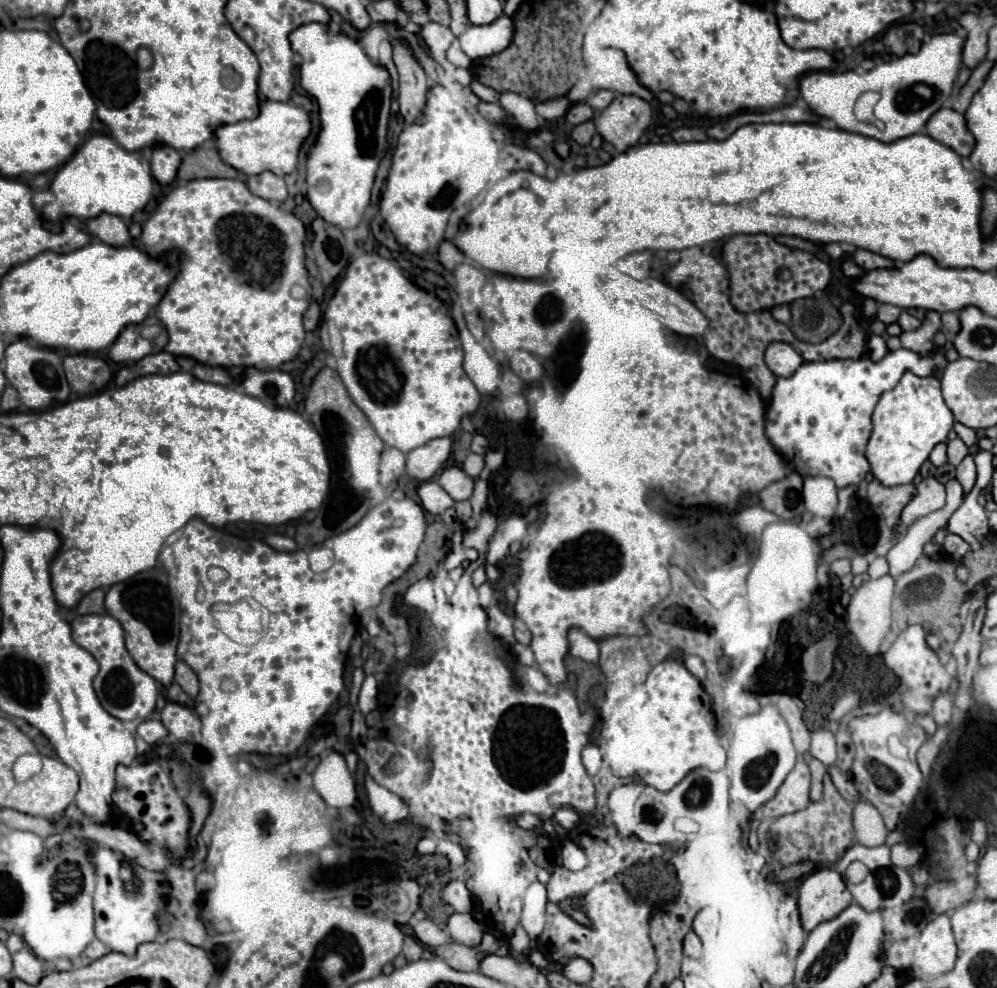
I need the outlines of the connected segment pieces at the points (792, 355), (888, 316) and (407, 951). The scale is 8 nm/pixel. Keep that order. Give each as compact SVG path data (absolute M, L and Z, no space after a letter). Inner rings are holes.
M771 343L765 351L765 363L777 377L791 377L803 363L803 357L787 343Z
M879 305L877 307L877 319L881 319L885 325L889 325L889 323L895 323L897 319L899 319L899 315L901 315L901 309L899 307L895 307L895 305Z
M405 937L405 943L403 943L403 955L405 955L405 959L407 961L417 961L417 959L421 959L421 953L423 953L421 945L413 937Z

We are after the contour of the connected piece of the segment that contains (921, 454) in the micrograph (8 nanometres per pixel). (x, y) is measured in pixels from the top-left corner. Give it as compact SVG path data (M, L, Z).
M905 373L895 389L881 395L871 421L873 433L865 447L865 457L871 465L873 477L885 487L895 487L911 483L919 475L931 449L937 443L947 441L955 419L943 401L937 377L917 377Z

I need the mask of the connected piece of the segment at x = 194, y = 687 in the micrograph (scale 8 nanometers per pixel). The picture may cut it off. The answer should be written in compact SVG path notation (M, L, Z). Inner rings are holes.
M177 661L175 681L181 685L181 689L183 689L187 695L191 695L191 699L197 697L197 693L199 693L199 681L197 681L197 675L191 671L191 667L187 667L187 663Z

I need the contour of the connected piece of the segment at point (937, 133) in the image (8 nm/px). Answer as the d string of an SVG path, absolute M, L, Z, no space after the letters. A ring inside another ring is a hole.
M939 109L925 125L931 139L953 149L961 157L969 157L975 147L975 137L967 129L967 121L955 109Z

